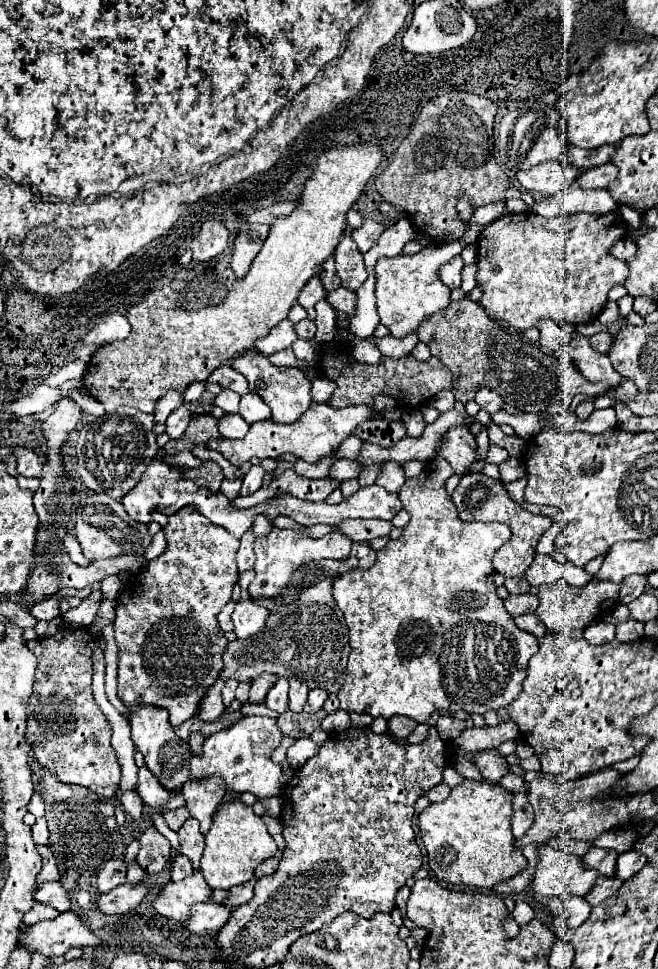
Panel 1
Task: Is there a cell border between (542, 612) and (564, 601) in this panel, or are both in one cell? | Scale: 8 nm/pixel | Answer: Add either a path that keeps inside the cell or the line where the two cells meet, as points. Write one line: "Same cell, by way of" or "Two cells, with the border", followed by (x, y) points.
Same cell, by way of (553, 608)

